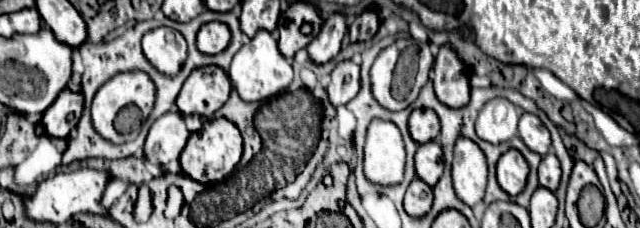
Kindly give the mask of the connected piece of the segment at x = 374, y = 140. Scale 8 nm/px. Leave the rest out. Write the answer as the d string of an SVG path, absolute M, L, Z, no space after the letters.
M373 118L365 142L365 176L375 184L399 184L405 168L405 146L391 120Z

